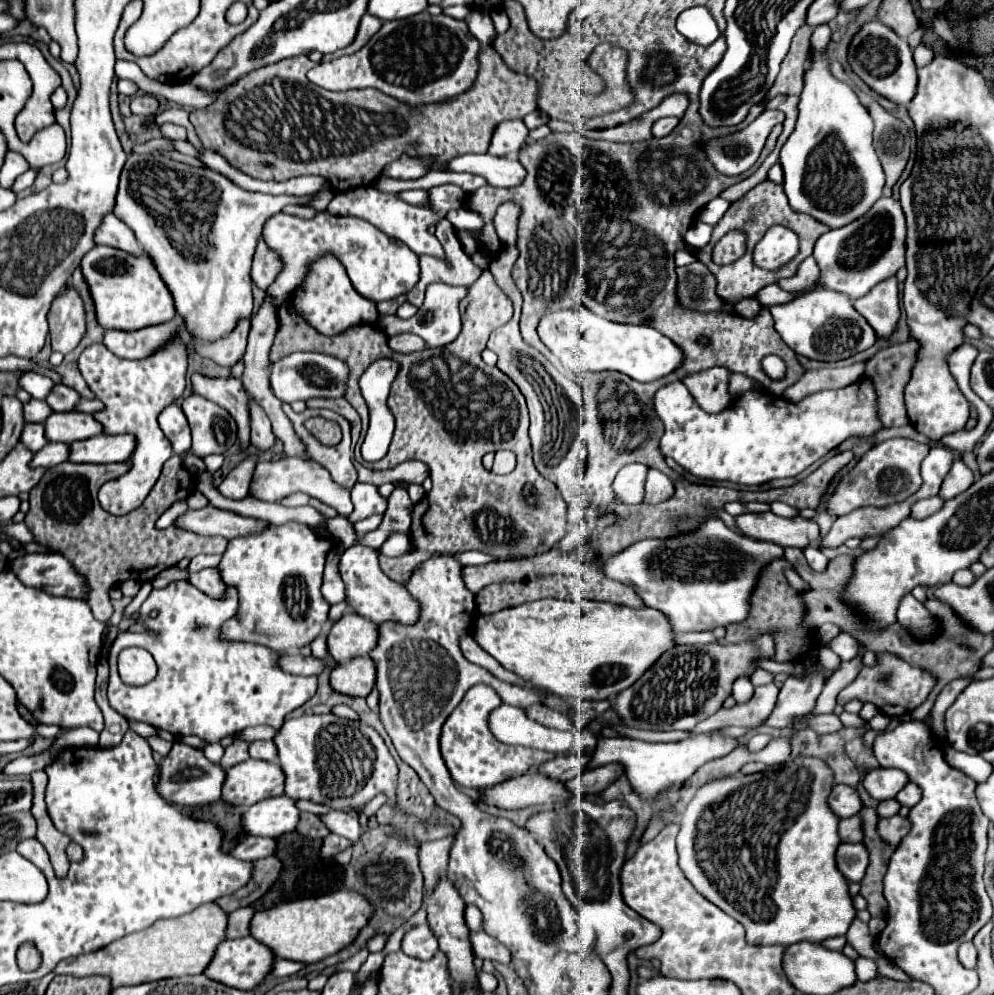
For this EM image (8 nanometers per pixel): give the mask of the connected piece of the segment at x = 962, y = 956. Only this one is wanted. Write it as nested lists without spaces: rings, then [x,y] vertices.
[[[966,941],[966,943],[960,945],[960,949],[958,949],[958,959],[960,959],[960,963],[962,963],[964,967],[968,967],[968,969],[976,967],[976,947],[974,947],[972,941]]]

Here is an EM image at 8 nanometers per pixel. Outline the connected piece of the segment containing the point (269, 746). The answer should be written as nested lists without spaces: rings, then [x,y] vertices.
[[[254,741],[248,747],[252,759],[262,759],[268,763],[276,763],[276,745],[272,741]]]

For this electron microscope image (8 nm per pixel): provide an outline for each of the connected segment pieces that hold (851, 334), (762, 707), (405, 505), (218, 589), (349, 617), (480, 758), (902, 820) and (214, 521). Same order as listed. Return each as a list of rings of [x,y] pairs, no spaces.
[[[814,289],[794,297],[784,305],[766,307],[776,323],[776,331],[784,343],[798,355],[818,361],[840,361],[860,351],[866,351],[876,343],[876,333],[866,319],[852,307],[850,299],[830,289]]]
[[[774,683],[756,687],[754,697],[744,705],[734,705],[732,709],[720,709],[712,717],[704,719],[694,727],[694,733],[706,733],[712,729],[720,729],[726,725],[746,727],[746,729],[758,729],[766,723],[770,717],[778,697],[778,687]]]
[[[400,487],[394,489],[394,493],[388,497],[388,509],[384,513],[380,527],[364,535],[364,543],[370,543],[370,547],[380,549],[392,533],[402,533],[408,537],[410,525],[412,525],[412,515],[410,515],[412,505],[414,503],[410,501],[406,489],[400,489]]]
[[[206,567],[202,571],[196,571],[196,573],[190,573],[190,579],[188,579],[192,585],[196,585],[200,591],[212,595],[212,597],[220,597],[224,593],[224,581],[220,577],[220,571],[218,567]]]
[[[346,611],[336,623],[332,623],[326,645],[330,657],[344,663],[354,657],[366,657],[376,645],[376,639],[376,623],[356,615],[354,611]]]
[[[488,685],[472,687],[464,695],[460,705],[452,711],[452,715],[446,719],[446,723],[442,725],[442,733],[440,733],[442,759],[444,759],[452,779],[462,787],[484,789],[484,787],[502,783],[508,777],[524,775],[532,765],[540,765],[540,763],[552,759],[552,753],[528,749],[522,745],[506,745],[506,743],[500,743],[492,735],[492,731],[488,727],[488,717],[500,705],[502,705],[502,701],[496,695],[496,691],[492,691],[492,687],[488,687]]]
[[[894,815],[888,819],[880,819],[878,821],[878,835],[892,847],[896,847],[900,843],[900,839],[910,831],[910,823],[906,817]]]
[[[206,505],[204,509],[198,509],[198,511],[188,509],[184,515],[180,515],[176,519],[174,525],[196,531],[198,535],[222,535],[226,539],[262,533],[270,527],[268,521],[242,517],[242,515],[232,513],[232,511],[216,509],[212,505]]]

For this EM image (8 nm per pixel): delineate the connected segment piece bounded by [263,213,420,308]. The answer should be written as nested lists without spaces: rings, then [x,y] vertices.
[[[278,213],[264,225],[263,236],[284,263],[283,270],[267,289],[278,308],[284,302],[284,296],[289,296],[302,284],[308,272],[308,263],[326,251],[334,253],[342,261],[354,289],[374,303],[408,293],[420,279],[418,255],[408,245],[386,237],[380,229],[358,217],[332,217],[328,213],[318,213],[312,219],[302,219]]]

